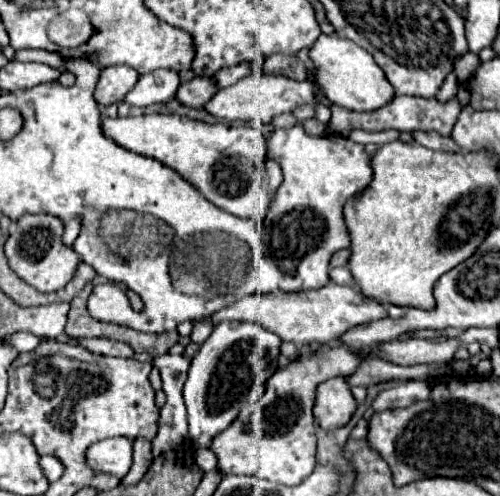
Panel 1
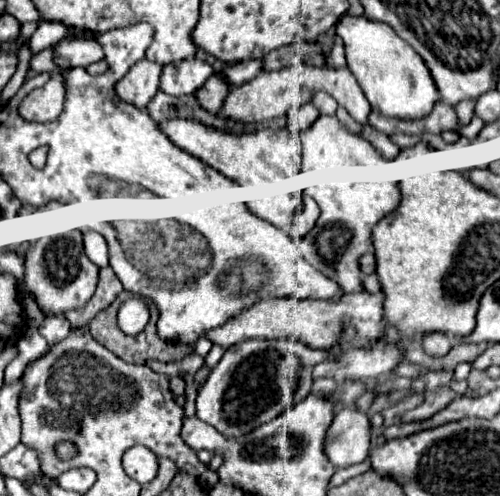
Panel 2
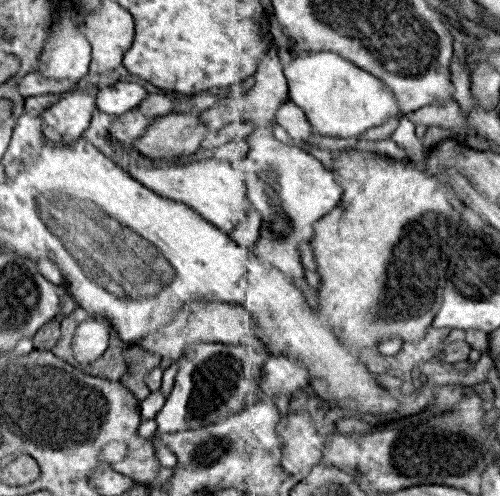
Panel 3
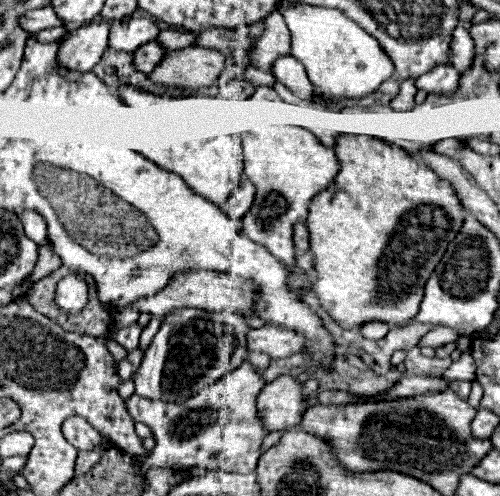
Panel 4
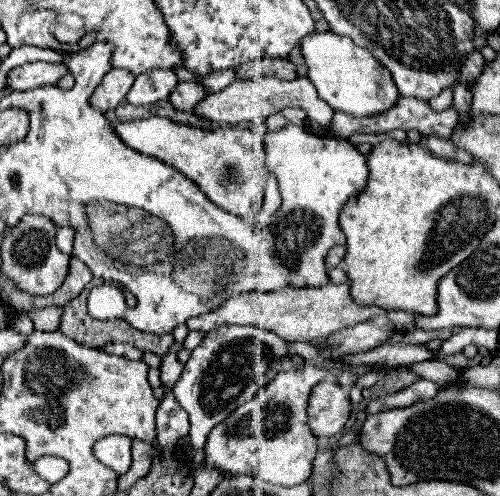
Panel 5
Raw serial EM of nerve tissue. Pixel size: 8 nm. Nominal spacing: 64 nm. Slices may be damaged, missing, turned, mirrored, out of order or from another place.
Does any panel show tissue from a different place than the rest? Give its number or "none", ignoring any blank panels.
none

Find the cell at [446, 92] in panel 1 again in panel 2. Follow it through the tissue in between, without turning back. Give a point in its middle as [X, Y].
[466, 112]

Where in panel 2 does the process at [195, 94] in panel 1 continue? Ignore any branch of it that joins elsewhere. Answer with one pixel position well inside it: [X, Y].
[210, 99]

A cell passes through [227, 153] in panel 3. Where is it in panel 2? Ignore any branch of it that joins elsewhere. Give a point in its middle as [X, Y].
[297, 121]

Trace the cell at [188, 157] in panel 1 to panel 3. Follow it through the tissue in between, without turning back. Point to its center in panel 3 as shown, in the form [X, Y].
[213, 189]

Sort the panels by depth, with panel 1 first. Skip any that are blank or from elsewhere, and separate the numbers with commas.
1, 5, 2, 4, 3

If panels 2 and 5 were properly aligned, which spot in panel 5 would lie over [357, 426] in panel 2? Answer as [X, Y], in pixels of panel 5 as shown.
[331, 403]

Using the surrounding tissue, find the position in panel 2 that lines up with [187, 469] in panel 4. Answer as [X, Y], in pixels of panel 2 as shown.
[246, 491]

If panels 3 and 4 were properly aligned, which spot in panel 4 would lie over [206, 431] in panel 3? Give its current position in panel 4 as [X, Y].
[181, 402]

